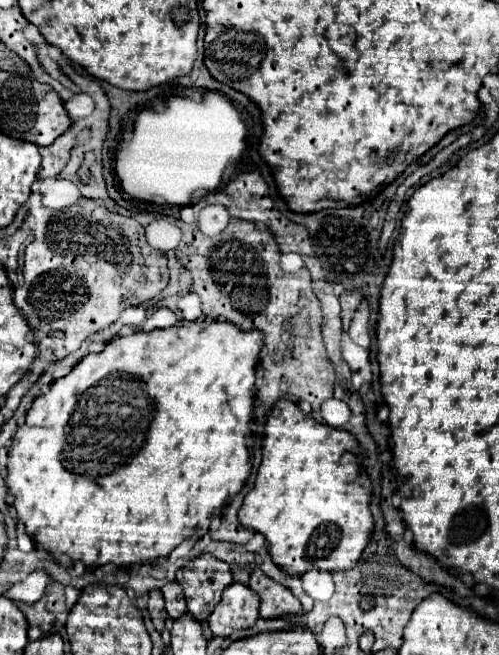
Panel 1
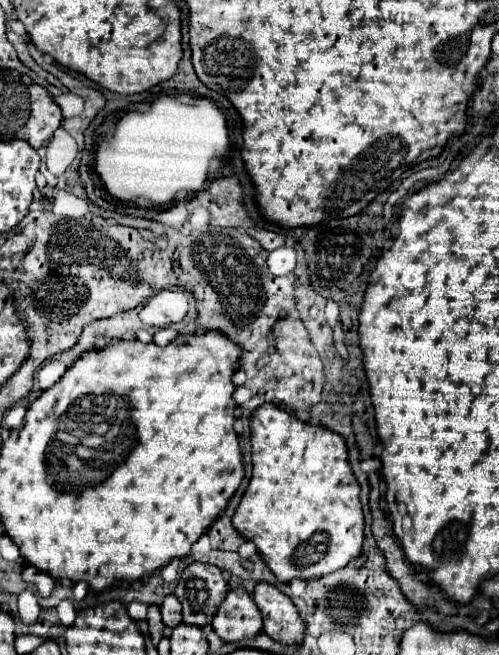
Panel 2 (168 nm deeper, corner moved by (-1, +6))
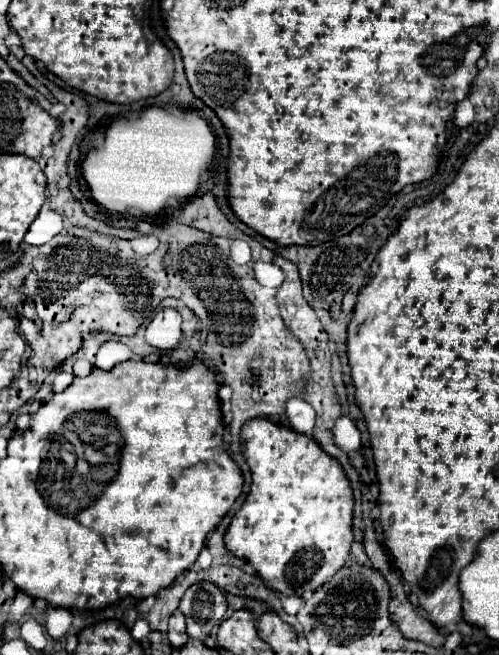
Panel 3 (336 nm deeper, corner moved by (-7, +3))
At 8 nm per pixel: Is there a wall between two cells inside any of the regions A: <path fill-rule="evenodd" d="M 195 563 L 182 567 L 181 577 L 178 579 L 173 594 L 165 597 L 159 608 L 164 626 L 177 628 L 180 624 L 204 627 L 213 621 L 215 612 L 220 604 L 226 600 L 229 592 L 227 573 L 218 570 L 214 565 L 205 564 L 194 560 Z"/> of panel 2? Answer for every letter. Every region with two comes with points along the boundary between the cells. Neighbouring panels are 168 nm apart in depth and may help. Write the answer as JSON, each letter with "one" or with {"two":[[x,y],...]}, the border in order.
{"A":{"two":[[173,593],[180,604],[180,614],[183,623]]}}

